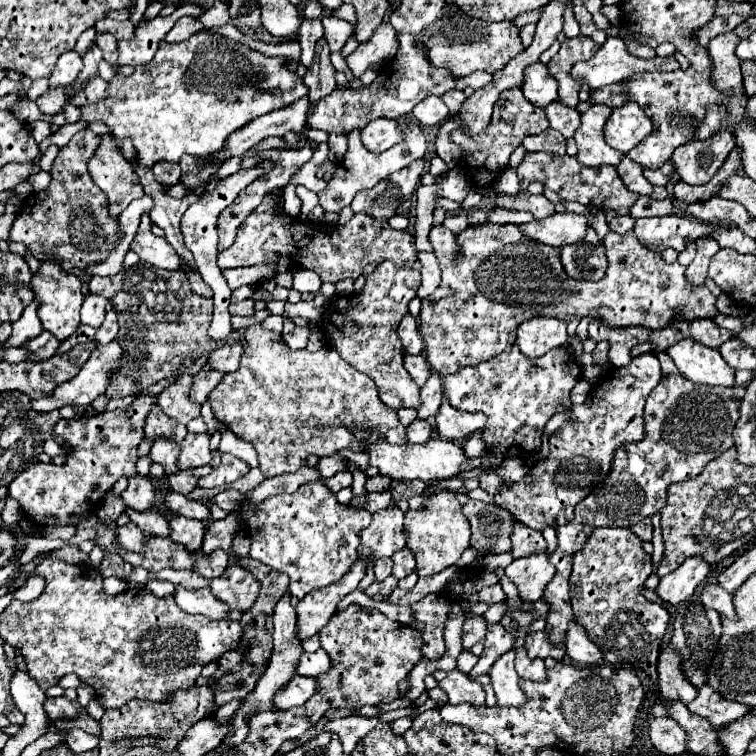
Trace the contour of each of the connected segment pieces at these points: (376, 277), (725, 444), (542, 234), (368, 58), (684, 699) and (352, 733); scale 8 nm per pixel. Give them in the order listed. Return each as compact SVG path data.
M382 262L372 274L366 276L364 290L342 300L328 302L322 314L324 332L330 336L330 346L352 364L356 370L370 376L380 392L380 400L392 408L420 408L420 388L402 364L402 344L396 328L400 318L408 312L408 302L416 296L420 286L420 272L412 268L398 268Z
M658 352L656 356L662 364L662 380L650 392L644 406L644 440L620 446L614 452L612 468L606 480L576 506L574 518L568 524L556 528L558 546L548 554L550 564L556 568L556 576L546 586L542 596L548 604L548 642L554 646L562 646L566 642L568 626L574 620L568 588L570 556L582 548L592 530L598 526L630 528L632 524L654 516L662 510L662 506L666 506L666 490L670 484L698 476L712 456L718 456L722 450L734 446L732 430L738 422L738 408L746 390L742 386L698 386L680 374L666 352Z
M564 212L564 214L552 214L546 220L534 220L530 224L520 224L518 228L530 236L532 240L548 246L566 246L582 240L586 234L586 218L582 214Z
M382 22L378 26L378 32L374 36L360 44L352 54L346 56L346 64L354 78L360 78L370 64L384 64L394 58L394 52L398 50L398 40L392 24Z
M666 646L658 658L658 700L662 704L666 702L690 704L696 696L698 690L690 688L690 684L682 680L678 656L674 656L674 652L670 652L670 646Z
M428 698L426 702L420 707L406 706L406 708L400 708L400 710L392 710L392 712L384 712L380 716L346 716L346 718L338 718L338 720L332 720L326 724L323 731L336 732L338 736L342 736L342 746L346 750L347 755L352 754L356 742L366 734L370 732L378 722L392 722L400 716L410 716L412 718L420 715L422 712L429 710L430 708L440 709L443 705L436 704L432 699Z

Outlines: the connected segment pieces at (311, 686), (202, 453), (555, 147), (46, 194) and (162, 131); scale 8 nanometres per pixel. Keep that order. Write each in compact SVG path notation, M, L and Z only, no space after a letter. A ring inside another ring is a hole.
M294 676L294 680L290 680L290 684L278 694L278 700L274 700L274 708L286 710L286 708L302 706L302 704L306 704L306 700L310 696L314 696L316 688L318 688L316 678Z
M186 434L178 456L178 468L188 470L188 468L210 464L212 456L210 456L208 440L210 440L208 434Z
M548 128L542 134L534 134L534 136L526 136L522 146L528 152L552 152L552 154L566 154L566 140L560 132Z
M88 128L76 132L72 140L58 150L52 164L52 182L46 190L30 194L10 228L10 240L26 244L34 256L56 256L66 272L94 266L116 248L120 236L118 218L108 212L108 198L92 182L87 162L98 148L98 136Z
M200 30L188 42L162 42L154 60L150 60L146 66L136 66L134 74L128 78L116 74L108 82L106 98L80 106L80 112L82 120L86 122L104 122L118 140L130 138L136 150L136 166L152 168L158 160L180 162L184 154L214 154L222 148L226 136L230 136L250 120L292 104L304 96L308 96L308 88L296 72L286 70L286 58L268 58L220 34ZM268 86L276 86L276 92L268 92Z

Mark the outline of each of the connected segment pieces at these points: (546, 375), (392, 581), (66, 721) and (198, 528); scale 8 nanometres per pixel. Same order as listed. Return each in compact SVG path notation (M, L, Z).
M510 346L504 352L500 352L496 358L482 362L478 366L466 366L460 368L456 374L450 374L444 378L444 396L448 402L466 412L484 412L488 416L486 428L482 430L482 436L486 440L486 454L482 456L482 466L496 466L494 456L498 460L504 460L506 456L516 456L520 450L534 452L540 448L540 436L544 432L546 422L556 414L570 406L570 390L576 386L580 378L580 366L576 358L566 348L554 348L546 352L540 358L528 358L518 350L518 346Z
M389 576L383 582L374 582L368 590L366 590L366 594L368 596L374 596L378 590L382 590L383 596L389 596L392 593L392 590L396 588L396 584L398 584L398 580L394 578L394 576Z
M64 696L60 698L48 698L44 702L44 710L48 714L48 718L54 722L54 726L58 730L72 730L72 728L82 728L88 734L100 736L102 728L100 722L94 720L84 706L80 706L80 702L70 702Z
M174 516L170 520L170 526L172 526L172 534L170 534L172 540L186 544L186 548L202 548L206 530L200 520L186 518L186 516Z

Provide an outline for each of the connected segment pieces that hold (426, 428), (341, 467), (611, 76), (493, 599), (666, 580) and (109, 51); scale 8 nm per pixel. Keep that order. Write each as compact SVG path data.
M414 420L408 426L408 442L410 444L426 444L428 440L432 440L434 430L426 420Z
M334 454L334 456L328 456L328 458L320 458L320 464L318 464L318 472L322 478L330 478L338 472L344 472L348 470L348 460L342 458L340 454Z
M608 36L606 44L590 58L590 60L584 60L584 62L576 62L570 70L572 78L576 80L578 86L588 86L590 90L594 88L602 88L602 86L608 86L608 84L616 84L616 82L622 82L626 80L626 76L632 76L632 74L638 74L638 72L670 72L670 70L678 70L680 64L674 56L668 56L668 58L652 58L652 60L642 60L642 58L636 58L632 56L628 50L626 50L626 44L620 40L620 38L614 38L614 36Z
M500 584L482 588L478 592L478 596L480 596L480 602L486 602L486 604L498 604L498 602L504 602L506 600L506 594L502 592L502 586Z
M700 556L688 558L674 572L660 578L658 596L670 604L678 604L678 602L688 600L696 592L698 584L702 584L708 578L712 568L714 566Z
M98 34L96 36L96 46L104 52L104 60L114 66L116 60L118 60L118 44L116 44L116 38L112 34Z

